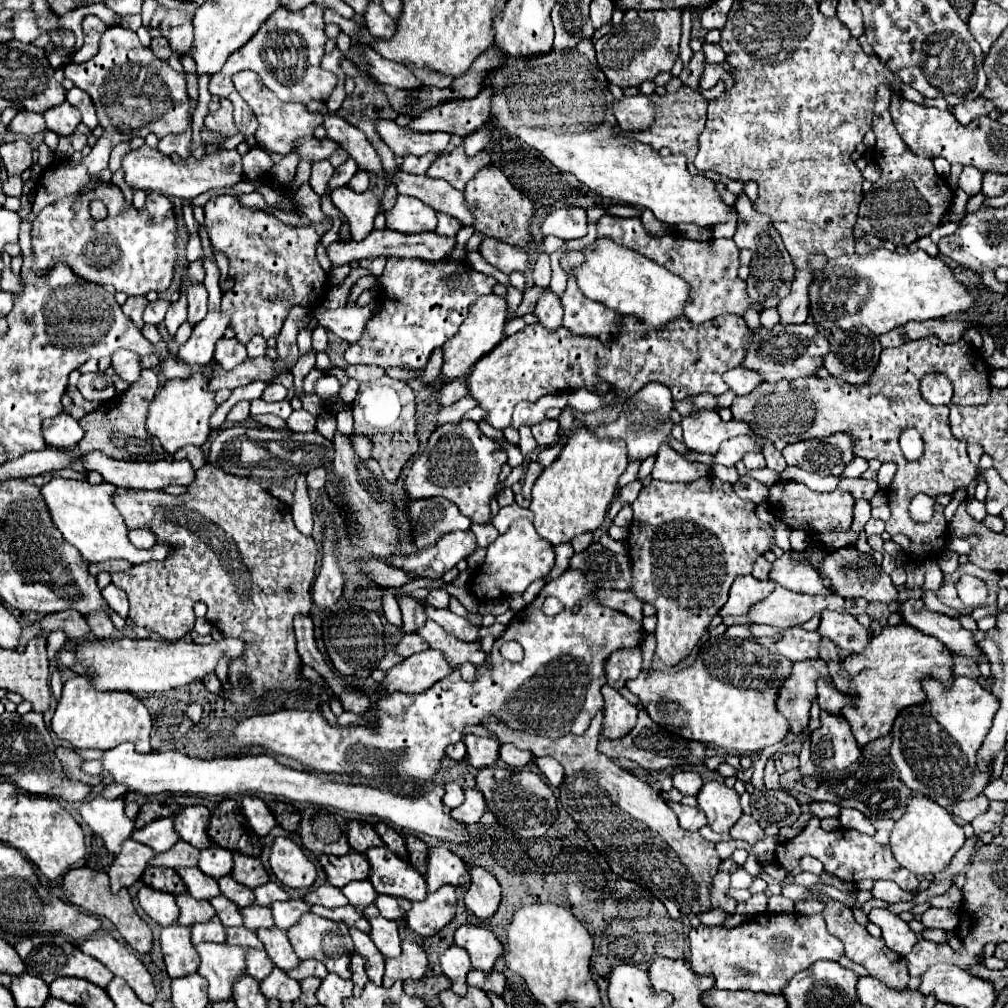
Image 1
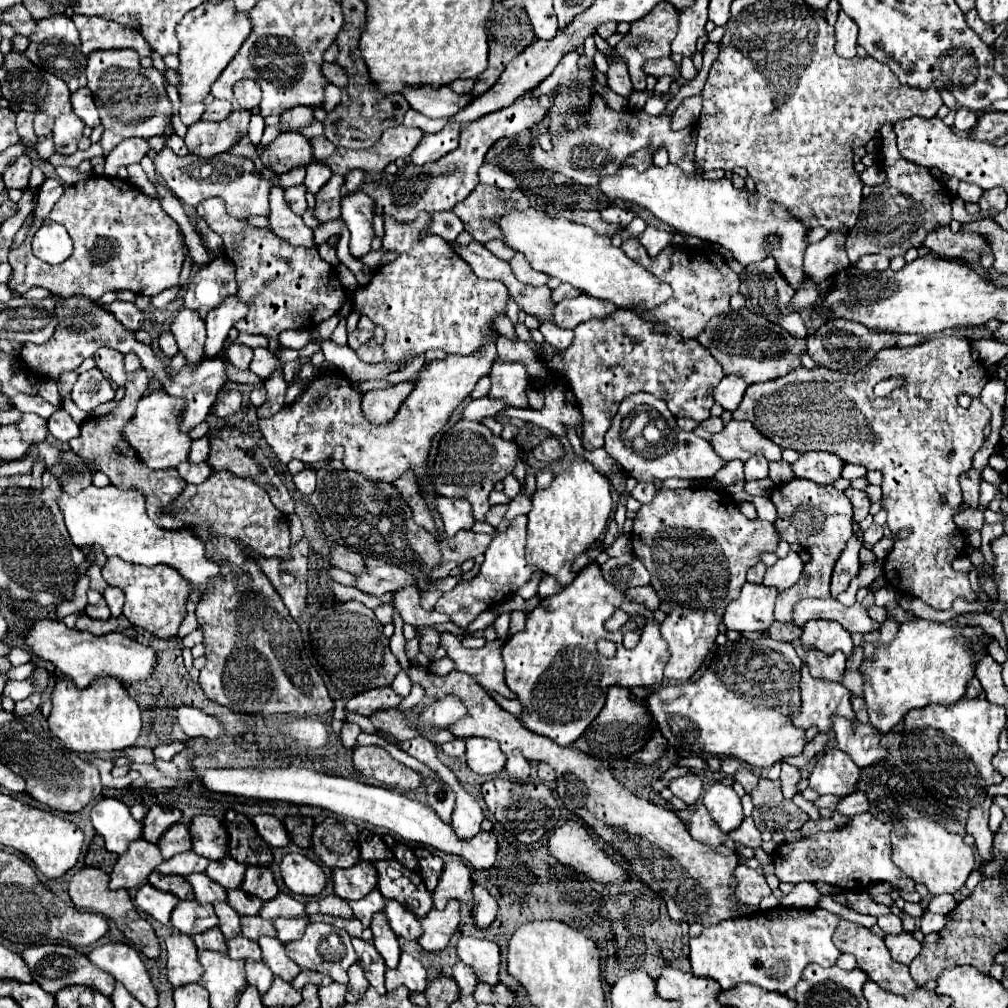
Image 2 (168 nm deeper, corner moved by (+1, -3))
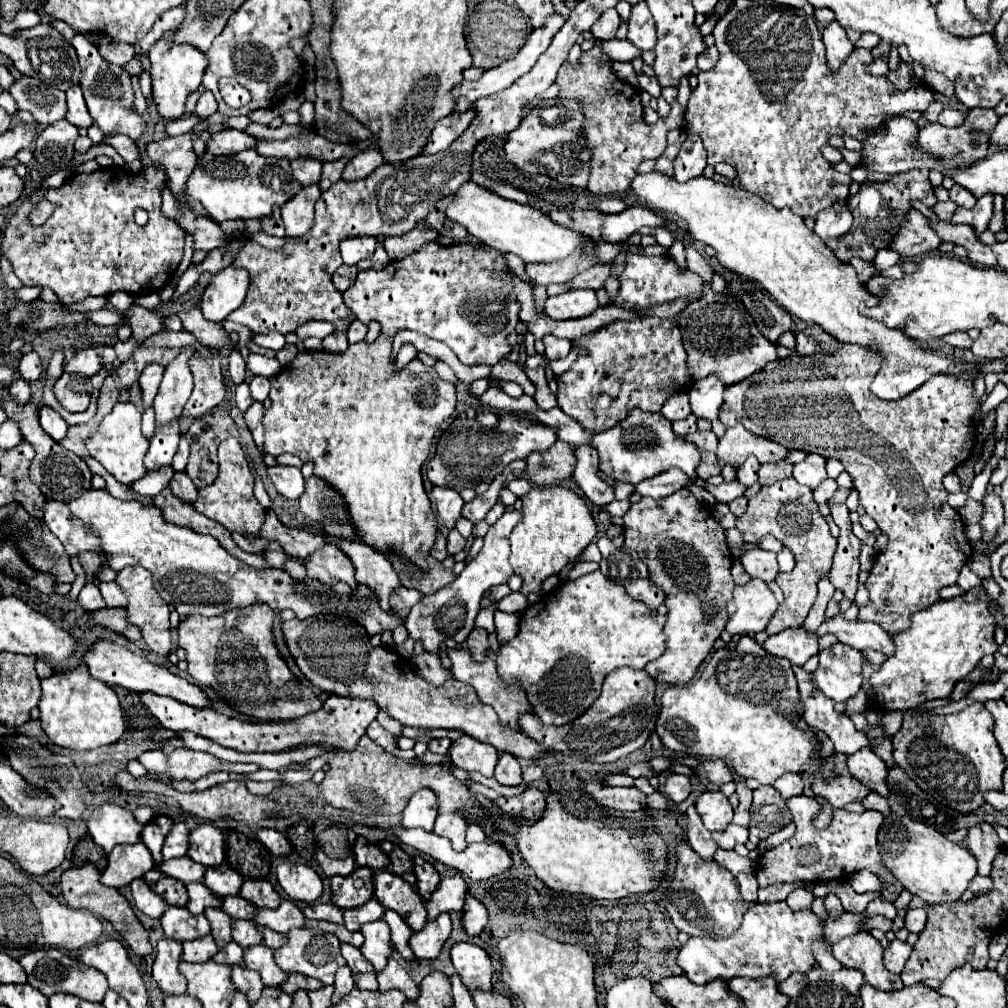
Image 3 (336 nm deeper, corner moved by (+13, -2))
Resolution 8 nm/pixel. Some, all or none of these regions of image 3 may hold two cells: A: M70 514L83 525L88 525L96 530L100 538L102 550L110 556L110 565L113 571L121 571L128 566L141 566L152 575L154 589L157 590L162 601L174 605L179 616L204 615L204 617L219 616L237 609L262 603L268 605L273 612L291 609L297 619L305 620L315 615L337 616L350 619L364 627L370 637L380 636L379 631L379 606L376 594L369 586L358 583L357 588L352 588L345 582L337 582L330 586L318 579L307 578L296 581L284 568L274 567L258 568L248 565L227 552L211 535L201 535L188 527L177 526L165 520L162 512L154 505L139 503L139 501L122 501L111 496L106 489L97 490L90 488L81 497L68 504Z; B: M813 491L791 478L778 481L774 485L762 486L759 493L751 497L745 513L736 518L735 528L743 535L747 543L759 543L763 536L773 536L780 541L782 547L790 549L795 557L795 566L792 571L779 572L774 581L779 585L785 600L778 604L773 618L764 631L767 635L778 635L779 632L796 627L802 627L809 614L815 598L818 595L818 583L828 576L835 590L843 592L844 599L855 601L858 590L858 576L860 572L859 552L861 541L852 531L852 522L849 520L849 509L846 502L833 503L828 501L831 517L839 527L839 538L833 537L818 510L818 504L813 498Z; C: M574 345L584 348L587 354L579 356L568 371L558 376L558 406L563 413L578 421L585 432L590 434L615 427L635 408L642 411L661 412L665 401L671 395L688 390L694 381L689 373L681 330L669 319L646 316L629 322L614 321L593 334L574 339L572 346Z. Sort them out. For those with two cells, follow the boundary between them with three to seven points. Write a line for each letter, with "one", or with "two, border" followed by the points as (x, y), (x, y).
A: one
B: two, border (838, 539), (832, 557), (828, 575)
C: one

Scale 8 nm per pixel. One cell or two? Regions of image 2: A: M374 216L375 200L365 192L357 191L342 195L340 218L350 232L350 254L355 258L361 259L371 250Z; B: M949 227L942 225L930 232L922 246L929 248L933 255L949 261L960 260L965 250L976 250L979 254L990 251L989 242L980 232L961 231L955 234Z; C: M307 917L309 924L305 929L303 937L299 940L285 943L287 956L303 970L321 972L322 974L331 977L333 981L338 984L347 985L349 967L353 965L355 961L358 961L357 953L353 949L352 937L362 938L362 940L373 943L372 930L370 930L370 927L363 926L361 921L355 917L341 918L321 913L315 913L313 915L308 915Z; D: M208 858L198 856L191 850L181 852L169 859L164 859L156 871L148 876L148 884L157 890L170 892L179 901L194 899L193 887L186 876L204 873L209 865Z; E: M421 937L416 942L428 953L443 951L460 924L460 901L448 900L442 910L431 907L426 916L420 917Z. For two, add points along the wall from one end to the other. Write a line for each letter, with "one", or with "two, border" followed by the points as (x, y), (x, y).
A: one
B: one
C: two, border (309, 923), (324, 921), (342, 927), (351, 937)
D: two, border (156, 871), (158, 870), (166, 874), (178, 874), (185, 877)
E: one

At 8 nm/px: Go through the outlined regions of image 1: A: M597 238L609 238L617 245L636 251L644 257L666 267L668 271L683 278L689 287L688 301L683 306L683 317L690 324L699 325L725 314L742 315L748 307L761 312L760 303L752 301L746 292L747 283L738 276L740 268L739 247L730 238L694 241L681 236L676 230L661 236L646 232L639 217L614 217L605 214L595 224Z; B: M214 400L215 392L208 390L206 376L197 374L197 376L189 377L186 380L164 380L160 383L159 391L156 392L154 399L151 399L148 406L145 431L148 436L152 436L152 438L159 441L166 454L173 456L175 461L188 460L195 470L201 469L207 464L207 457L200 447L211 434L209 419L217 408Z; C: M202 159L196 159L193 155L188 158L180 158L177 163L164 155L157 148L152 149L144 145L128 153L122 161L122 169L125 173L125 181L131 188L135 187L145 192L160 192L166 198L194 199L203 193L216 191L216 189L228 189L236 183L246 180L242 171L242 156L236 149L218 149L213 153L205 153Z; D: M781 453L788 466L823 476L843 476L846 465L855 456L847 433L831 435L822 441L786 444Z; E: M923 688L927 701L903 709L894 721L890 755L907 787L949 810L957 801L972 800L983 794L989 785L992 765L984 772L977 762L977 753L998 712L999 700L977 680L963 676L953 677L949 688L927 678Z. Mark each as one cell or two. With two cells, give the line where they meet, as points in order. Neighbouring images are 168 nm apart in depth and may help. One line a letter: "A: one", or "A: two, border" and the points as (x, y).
A: one
B: two, border (199, 447), (196, 445), (184, 445), (173, 456)
C: one
D: one
E: one

